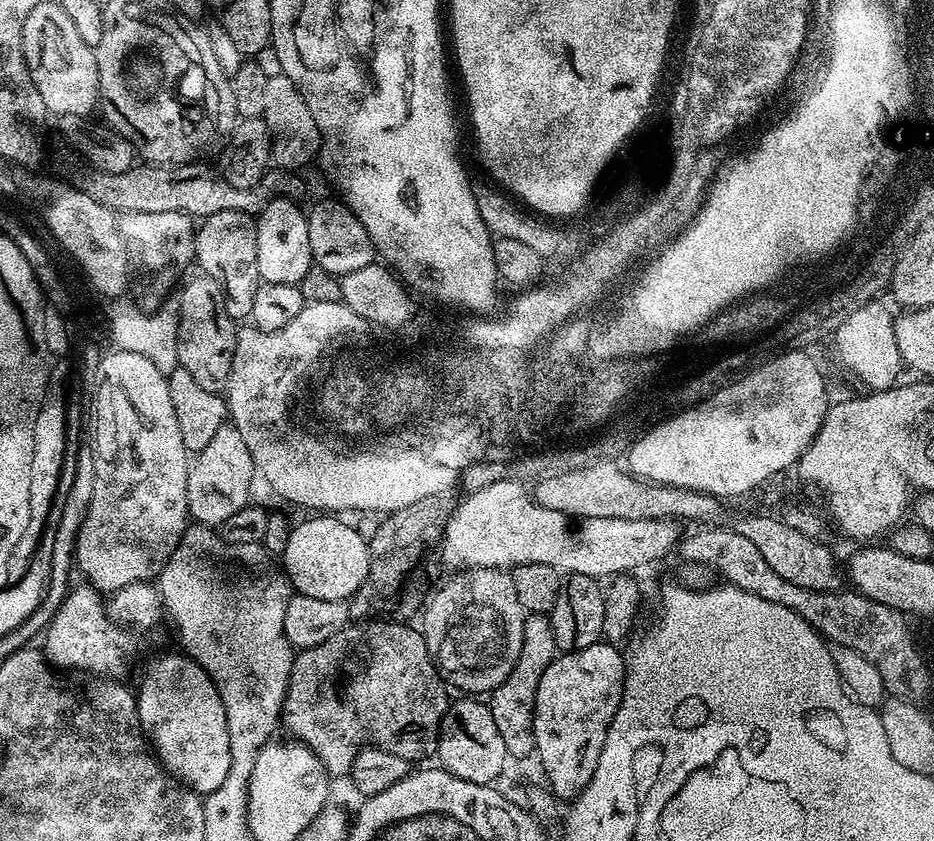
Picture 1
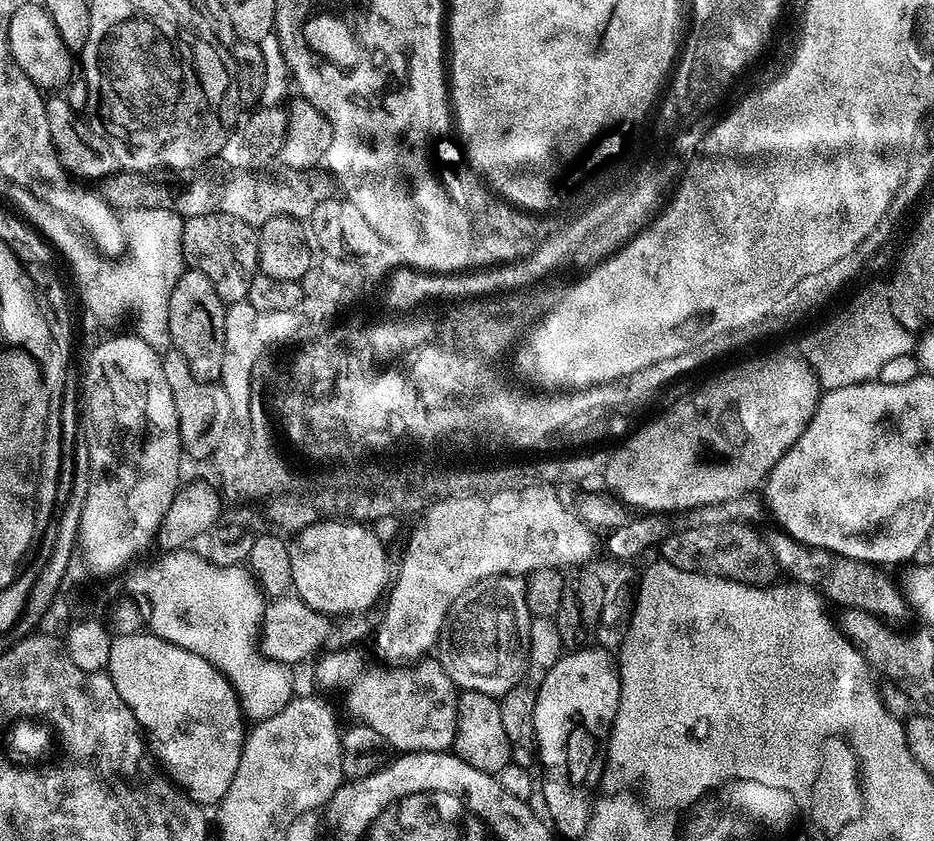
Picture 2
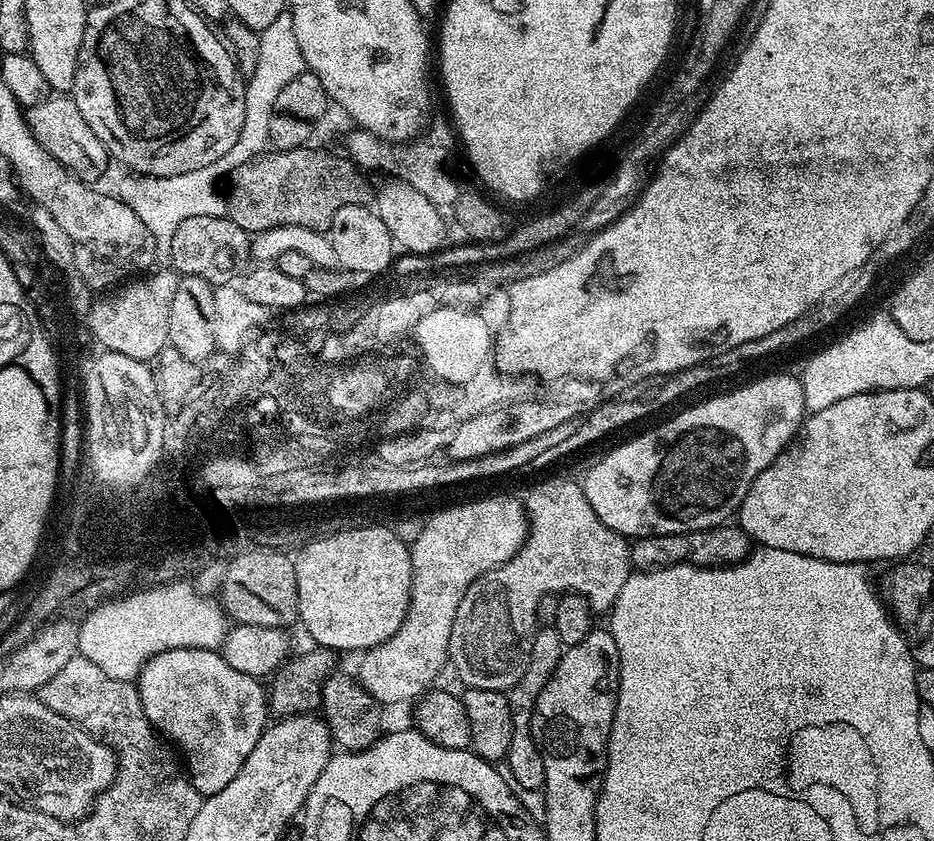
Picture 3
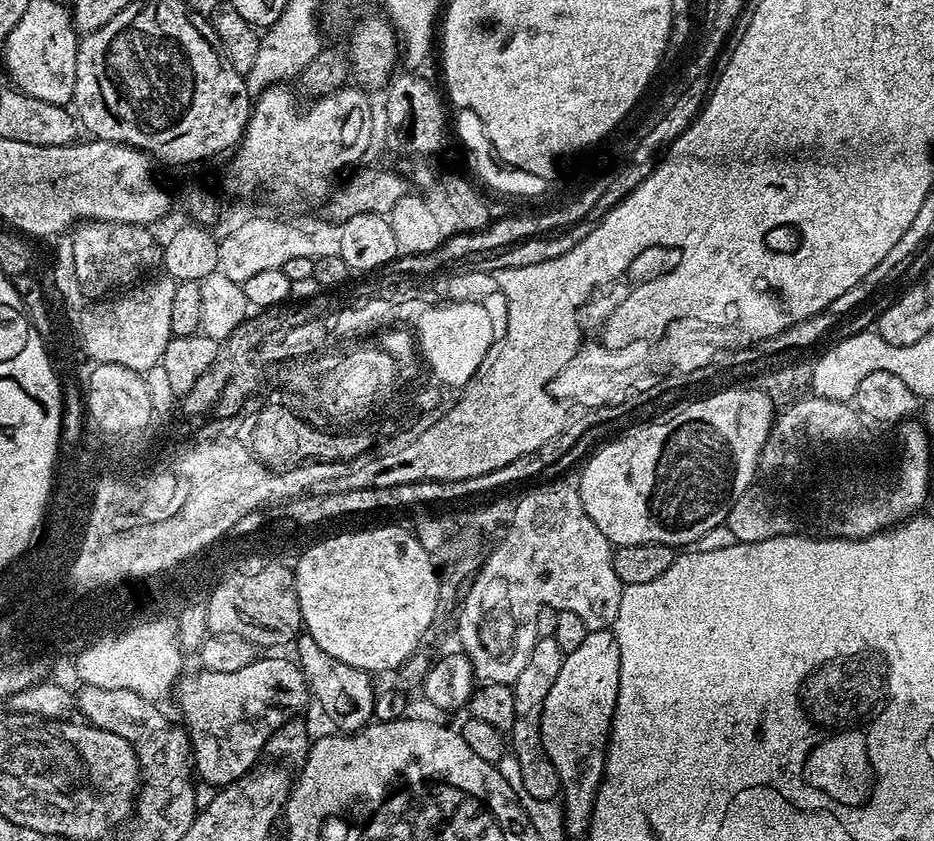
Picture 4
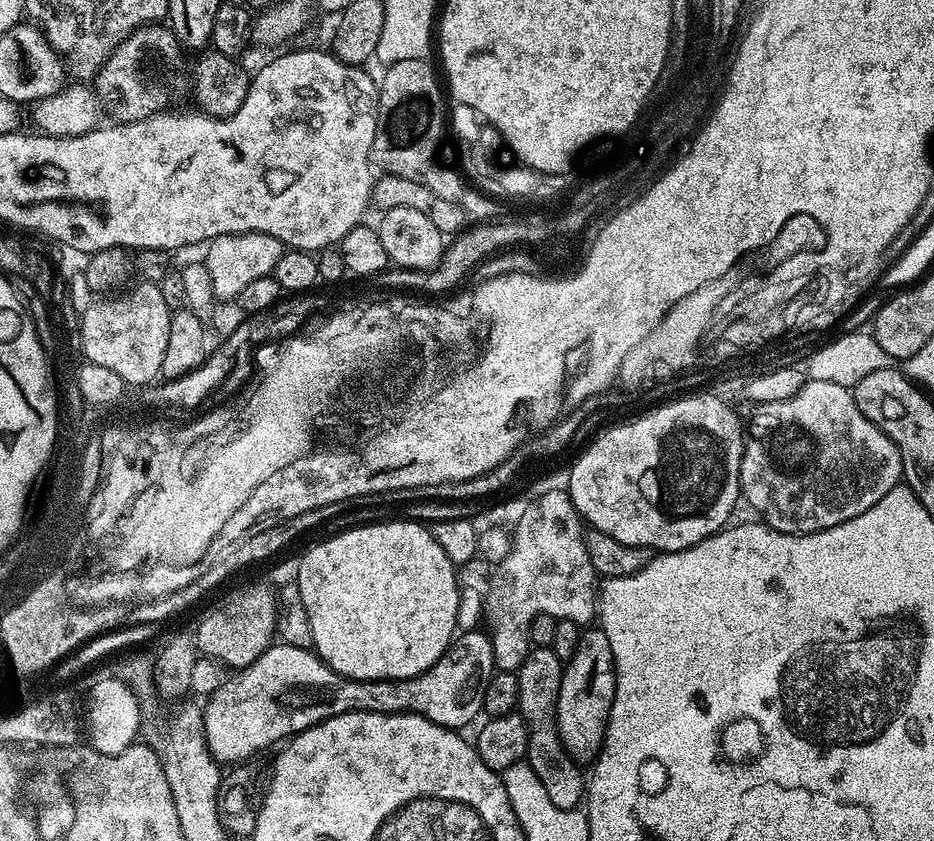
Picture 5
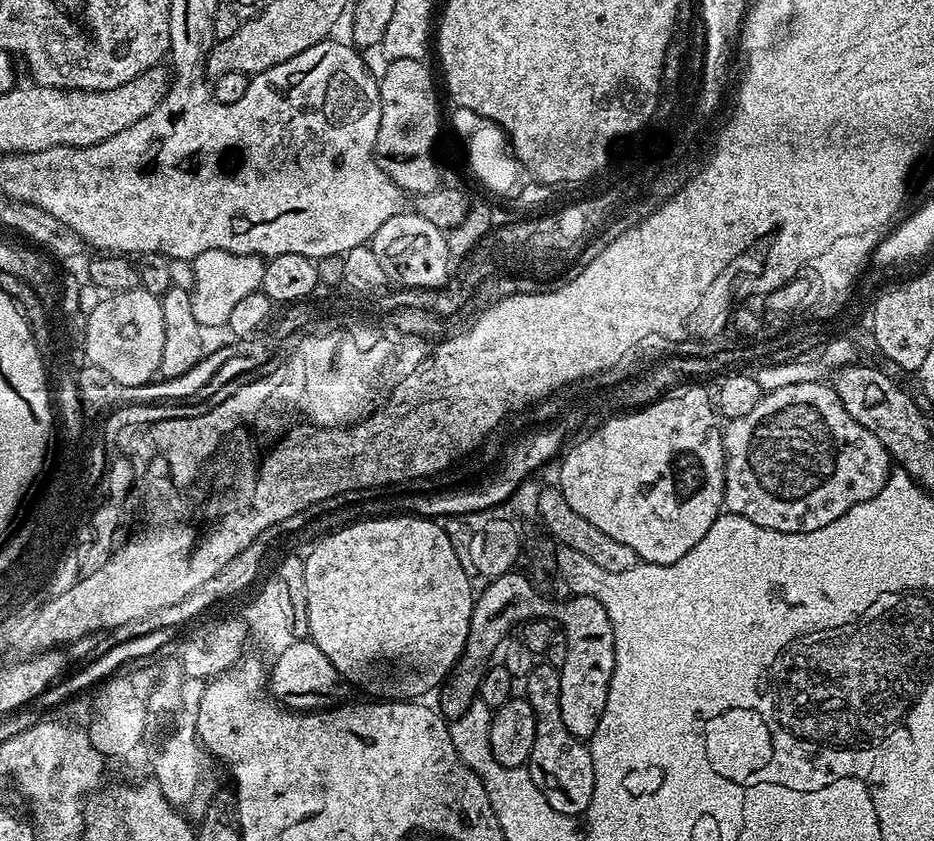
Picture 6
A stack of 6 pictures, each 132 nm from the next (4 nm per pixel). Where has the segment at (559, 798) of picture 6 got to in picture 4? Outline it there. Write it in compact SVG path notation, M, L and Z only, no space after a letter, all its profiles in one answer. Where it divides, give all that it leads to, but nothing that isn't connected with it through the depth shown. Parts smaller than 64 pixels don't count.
M542 636L534 642L534 650L530 650L530 658L526 658L526 666L522 674L511 684L514 694L514 726L510 733L510 755L518 758L518 767L522 772L522 782L526 791L534 798L556 800L560 796L560 779L558 770L554 770L554 762L546 754L546 746L542 746L540 719L542 706L546 702L546 694L550 694L550 686L558 679L558 670L562 670L565 652L553 636Z

